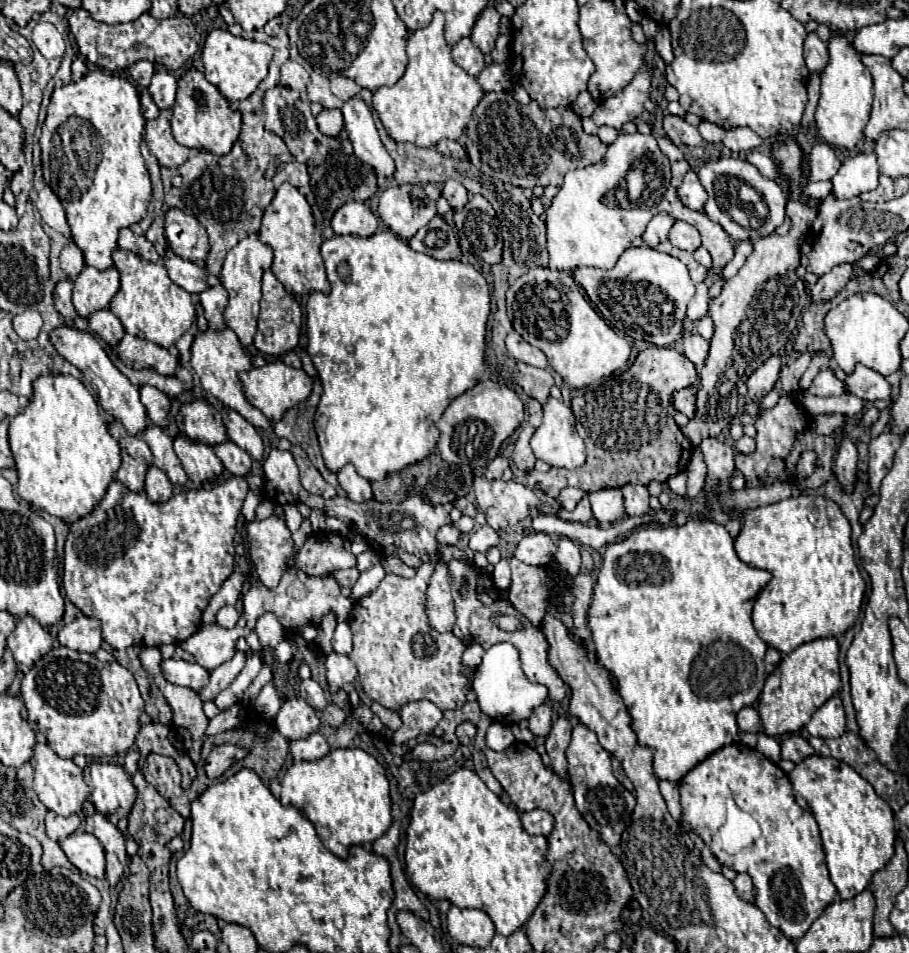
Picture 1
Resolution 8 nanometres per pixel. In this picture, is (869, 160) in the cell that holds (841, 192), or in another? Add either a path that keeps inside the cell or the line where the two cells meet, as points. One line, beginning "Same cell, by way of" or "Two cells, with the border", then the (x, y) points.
Same cell, by way of (851, 175)

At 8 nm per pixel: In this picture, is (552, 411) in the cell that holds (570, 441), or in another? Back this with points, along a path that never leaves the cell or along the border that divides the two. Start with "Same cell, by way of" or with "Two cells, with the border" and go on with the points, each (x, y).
Same cell, by way of (556, 428)

